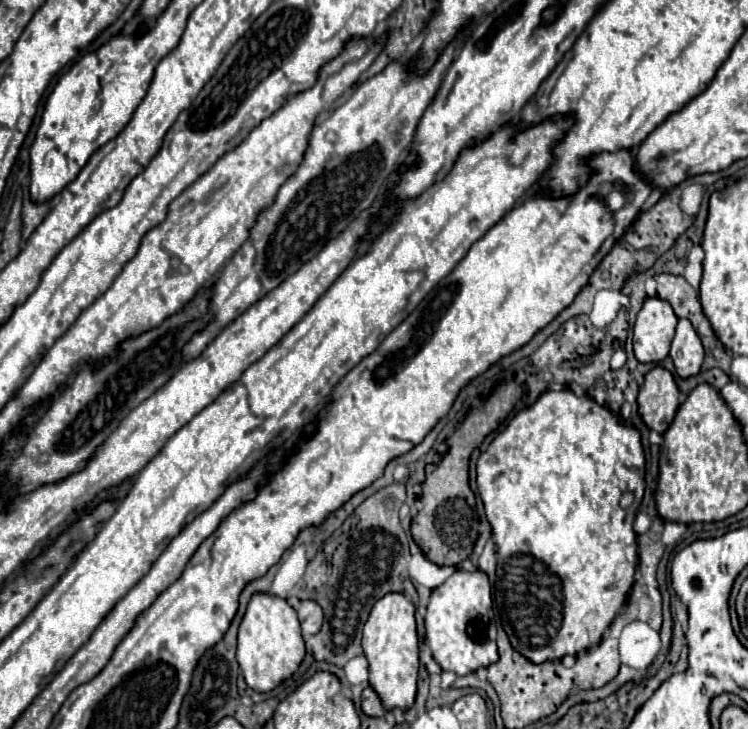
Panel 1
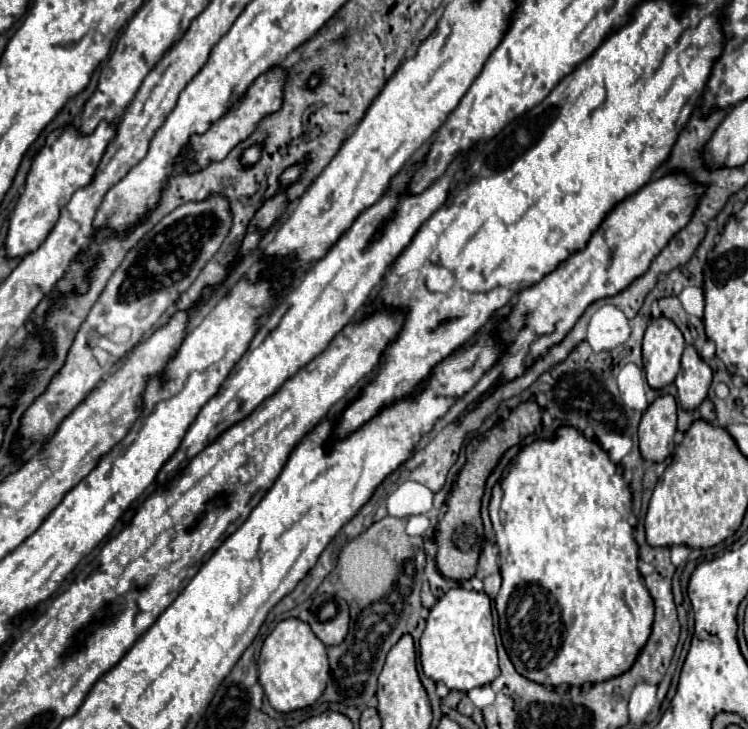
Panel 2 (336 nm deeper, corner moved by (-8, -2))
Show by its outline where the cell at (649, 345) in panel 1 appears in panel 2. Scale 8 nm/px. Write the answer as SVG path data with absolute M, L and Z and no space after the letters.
M665 316L649 322L643 338L643 364L651 388L665 388L679 372L685 340L681 330Z

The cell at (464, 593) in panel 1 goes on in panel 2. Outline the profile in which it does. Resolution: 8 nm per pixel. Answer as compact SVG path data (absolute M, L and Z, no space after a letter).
M451 588L437 600L421 636L423 672L435 682L445 682L449 690L471 690L493 682L501 670L497 664L497 644L491 620L491 600L485 592Z

